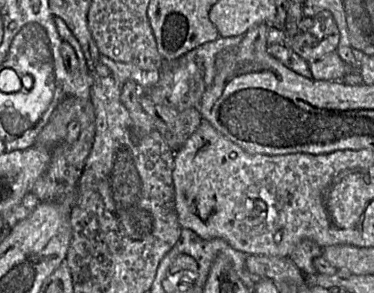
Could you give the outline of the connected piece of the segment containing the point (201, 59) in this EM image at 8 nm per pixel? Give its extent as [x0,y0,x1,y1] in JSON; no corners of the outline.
[176,36,241,85]

